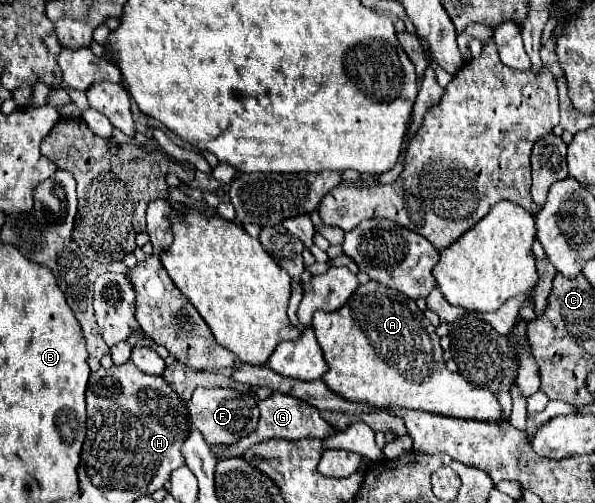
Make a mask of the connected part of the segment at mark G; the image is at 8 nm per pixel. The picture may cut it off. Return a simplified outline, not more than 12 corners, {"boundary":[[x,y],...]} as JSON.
{"boundary":[[286,394],[258,402],[256,432],[240,450],[270,438],[332,436],[316,406]]}

